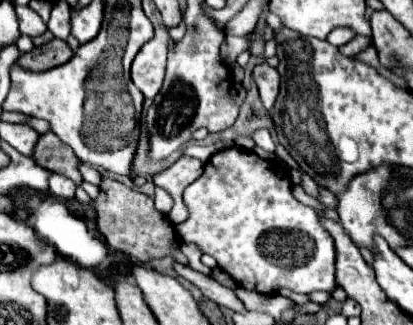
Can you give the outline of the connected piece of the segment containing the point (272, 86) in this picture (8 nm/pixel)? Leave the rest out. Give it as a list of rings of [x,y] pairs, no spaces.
[[[267,62],[255,66],[253,70],[253,78],[257,82],[257,88],[259,88],[259,94],[261,94],[261,102],[267,110],[271,110],[277,94],[279,94],[279,72],[275,68],[271,68]]]

